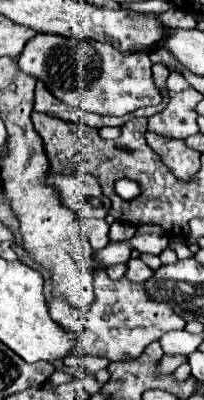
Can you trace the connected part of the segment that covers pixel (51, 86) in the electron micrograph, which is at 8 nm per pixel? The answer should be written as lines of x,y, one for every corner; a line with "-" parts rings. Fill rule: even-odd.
36,34
18,56
18,66
30,76
40,78
46,88
62,102
100,116
124,116
142,106
156,106
162,96
152,80
148,54
120,54
110,44
76,42
54,34

